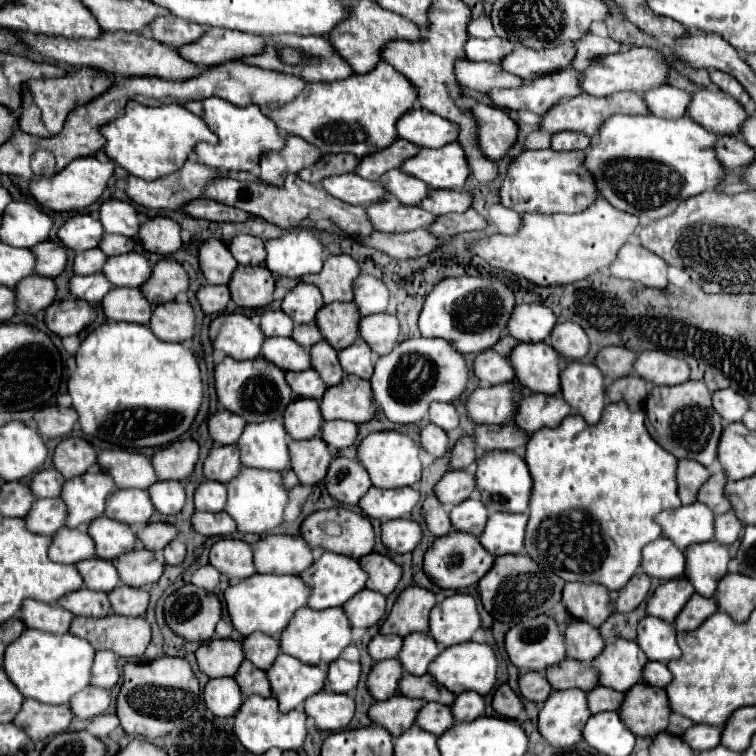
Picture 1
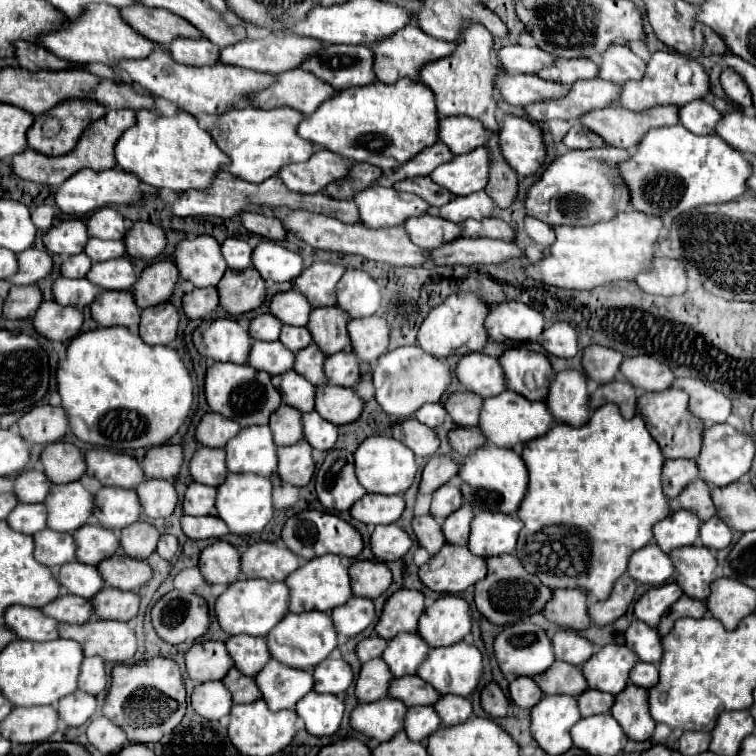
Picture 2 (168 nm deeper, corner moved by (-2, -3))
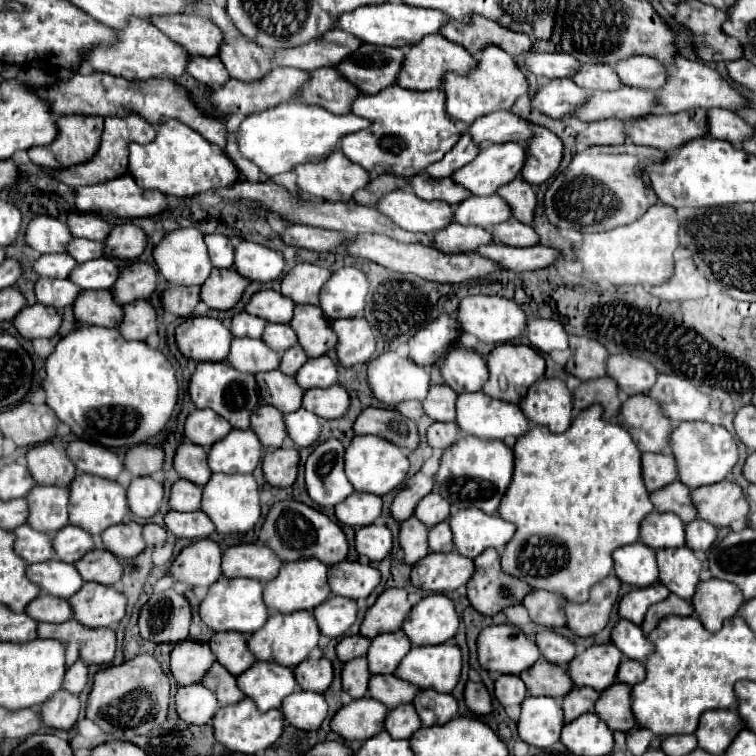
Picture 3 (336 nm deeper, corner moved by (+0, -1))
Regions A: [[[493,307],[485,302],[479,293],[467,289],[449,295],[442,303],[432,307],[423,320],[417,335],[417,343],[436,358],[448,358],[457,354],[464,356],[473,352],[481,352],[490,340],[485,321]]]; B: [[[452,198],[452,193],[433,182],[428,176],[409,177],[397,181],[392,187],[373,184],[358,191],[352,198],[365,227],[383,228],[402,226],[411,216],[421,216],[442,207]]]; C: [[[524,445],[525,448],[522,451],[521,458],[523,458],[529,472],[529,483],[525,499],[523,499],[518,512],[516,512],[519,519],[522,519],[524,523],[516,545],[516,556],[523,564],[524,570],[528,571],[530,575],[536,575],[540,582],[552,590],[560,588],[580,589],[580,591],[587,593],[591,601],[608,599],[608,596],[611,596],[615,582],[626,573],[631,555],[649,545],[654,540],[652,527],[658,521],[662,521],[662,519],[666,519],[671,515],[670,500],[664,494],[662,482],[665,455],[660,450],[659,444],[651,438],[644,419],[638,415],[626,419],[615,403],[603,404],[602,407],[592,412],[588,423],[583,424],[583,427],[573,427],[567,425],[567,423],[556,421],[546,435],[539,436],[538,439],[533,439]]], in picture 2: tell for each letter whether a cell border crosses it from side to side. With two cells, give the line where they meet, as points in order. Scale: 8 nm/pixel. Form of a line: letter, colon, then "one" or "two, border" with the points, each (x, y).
A: one
B: two, border (392, 187), (416, 194), (432, 209)
C: one

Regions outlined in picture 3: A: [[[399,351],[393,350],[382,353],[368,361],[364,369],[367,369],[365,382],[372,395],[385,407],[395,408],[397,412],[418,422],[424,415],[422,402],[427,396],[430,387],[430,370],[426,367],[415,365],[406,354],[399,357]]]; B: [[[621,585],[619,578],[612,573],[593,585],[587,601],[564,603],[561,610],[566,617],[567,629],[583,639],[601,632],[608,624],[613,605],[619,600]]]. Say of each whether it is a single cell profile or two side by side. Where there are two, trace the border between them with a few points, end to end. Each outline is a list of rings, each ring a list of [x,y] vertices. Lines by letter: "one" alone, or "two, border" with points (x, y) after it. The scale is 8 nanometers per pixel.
A: two, border (421, 402), (415, 399), (402, 400), (393, 407)
B: one

